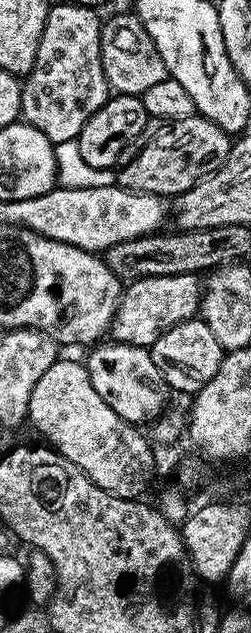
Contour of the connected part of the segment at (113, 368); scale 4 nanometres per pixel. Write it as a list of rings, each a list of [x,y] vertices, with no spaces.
[[[111,340],[107,343],[98,343],[89,350],[84,357],[84,364],[88,371],[88,379],[92,379],[92,387],[120,419],[130,424],[141,426],[142,421],[153,422],[162,416],[167,408],[166,393],[168,386],[164,375],[160,375],[160,367],[152,363],[149,348],[141,345],[126,345],[122,341]]]

